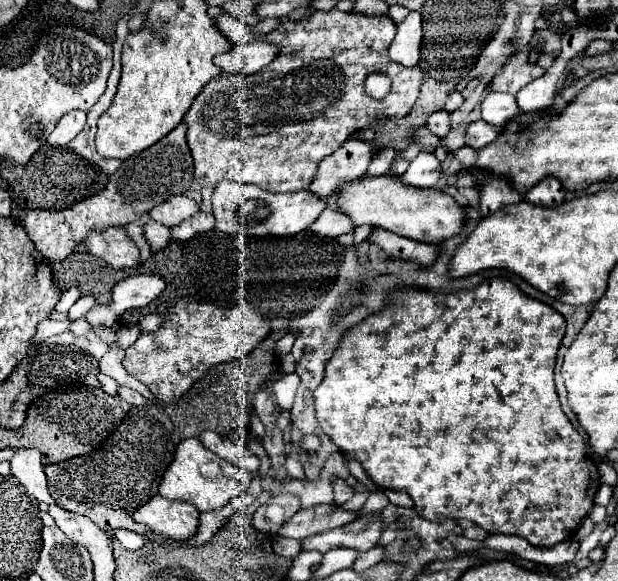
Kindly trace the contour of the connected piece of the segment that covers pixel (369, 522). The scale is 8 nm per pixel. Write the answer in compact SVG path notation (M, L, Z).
M378 514L362 516L352 524L342 528L334 528L330 532L320 532L302 540L302 550L318 550L326 554L332 548L356 548L360 552L378 546L378 538L382 532L382 524Z

